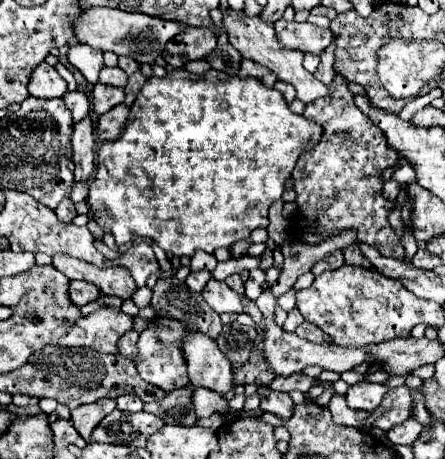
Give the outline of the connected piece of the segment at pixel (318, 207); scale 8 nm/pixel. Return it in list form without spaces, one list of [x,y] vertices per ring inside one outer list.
[[[336,75],[330,85],[330,93],[306,105],[302,115],[320,123],[324,133],[316,147],[300,155],[292,171],[294,191],[298,193],[296,205],[300,217],[304,217],[300,221],[322,237],[354,227],[358,229],[356,241],[372,245],[386,257],[402,259],[404,247],[388,223],[388,211],[394,203],[382,197],[384,183],[380,173],[398,159],[386,143],[386,135],[382,135],[382,131],[378,131],[378,127],[356,107],[342,75]]]

